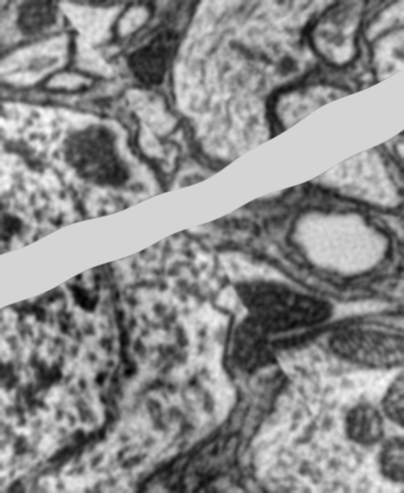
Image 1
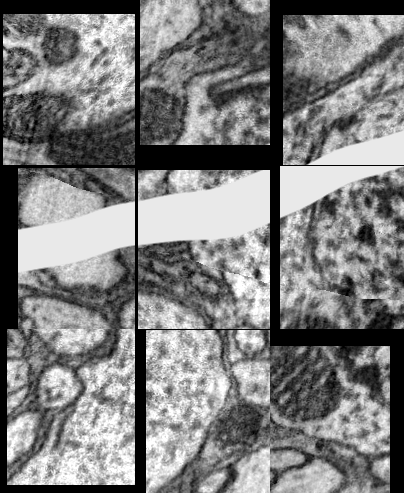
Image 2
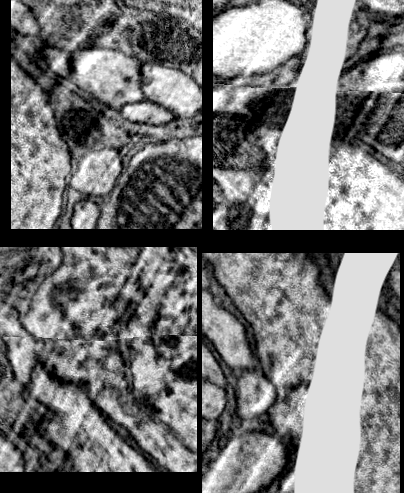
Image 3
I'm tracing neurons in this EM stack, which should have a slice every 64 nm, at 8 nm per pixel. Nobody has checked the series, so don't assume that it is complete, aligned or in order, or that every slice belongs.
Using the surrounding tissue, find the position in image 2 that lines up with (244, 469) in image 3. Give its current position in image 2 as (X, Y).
(71, 325)

